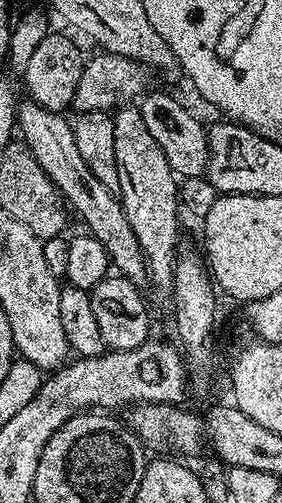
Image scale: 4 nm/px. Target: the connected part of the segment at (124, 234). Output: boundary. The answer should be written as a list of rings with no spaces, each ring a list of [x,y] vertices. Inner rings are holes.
[[[21,101],[17,105],[16,126],[25,136],[23,142],[29,152],[39,161],[47,177],[57,186],[58,192],[67,204],[68,210],[73,211],[85,222],[84,230],[107,249],[110,264],[116,274],[123,275],[136,287],[144,288],[147,283],[145,258],[139,249],[139,241],[135,241],[135,233],[127,221],[127,213],[123,213],[120,198],[91,173],[87,161],[79,154],[79,145],[75,145],[75,133],[70,120],[65,120],[64,114],[48,111],[32,101]]]

